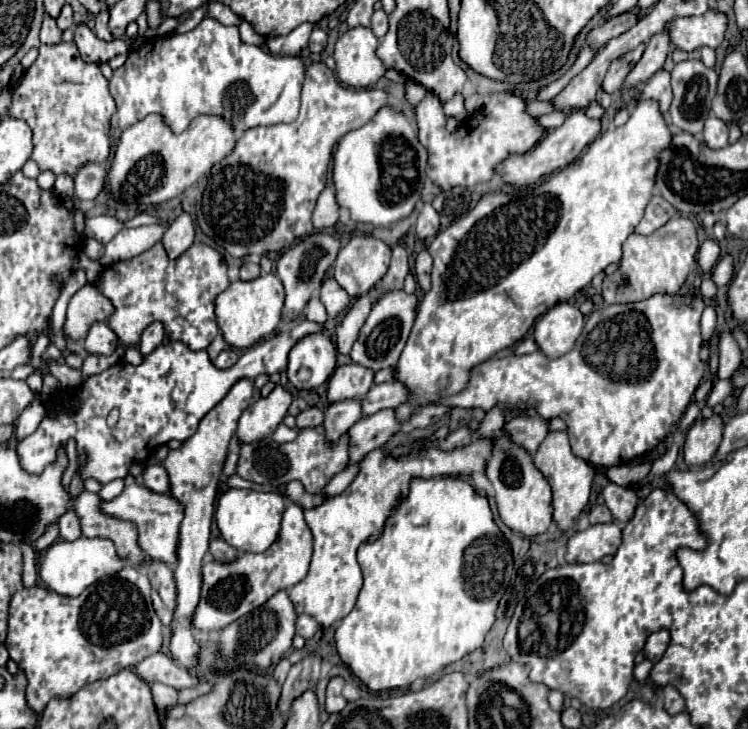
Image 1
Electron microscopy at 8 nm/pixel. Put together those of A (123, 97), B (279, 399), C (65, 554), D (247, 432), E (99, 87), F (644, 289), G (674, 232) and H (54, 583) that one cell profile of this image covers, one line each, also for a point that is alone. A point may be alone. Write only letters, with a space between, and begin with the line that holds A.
A
B D
C H
E
F G

